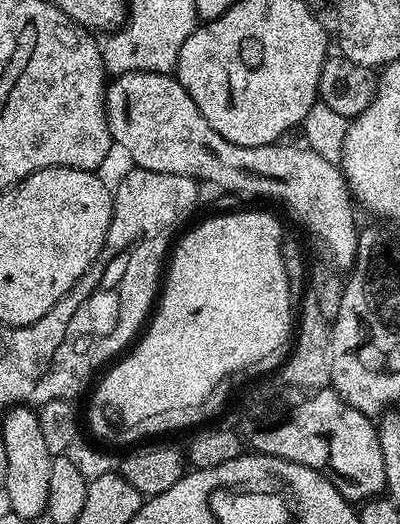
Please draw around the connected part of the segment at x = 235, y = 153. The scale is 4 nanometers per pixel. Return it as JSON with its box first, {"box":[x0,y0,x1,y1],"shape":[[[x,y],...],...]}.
{"box":[104,71,360,269],"shape":[[[131,71],[117,75],[107,84],[104,101],[115,146],[119,150],[121,147],[136,162],[133,164],[139,170],[185,175],[197,181],[205,179],[236,195],[261,195],[264,199],[277,199],[292,210],[293,217],[306,230],[313,231],[324,242],[325,249],[332,254],[331,262],[337,268],[348,269],[355,264],[360,240],[356,227],[357,208],[354,206],[352,192],[348,190],[348,182],[344,180],[344,172],[337,164],[326,161],[305,145],[287,147],[287,142],[277,141],[270,145],[247,147],[226,141],[212,128],[210,121],[198,113],[198,105],[194,105],[190,93],[186,93],[184,86],[172,73],[163,75],[153,71]]]}

